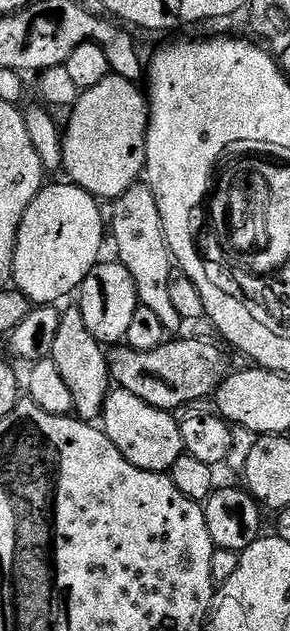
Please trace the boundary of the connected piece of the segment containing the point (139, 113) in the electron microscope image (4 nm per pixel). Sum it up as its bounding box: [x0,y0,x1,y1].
[61,73,150,200]

